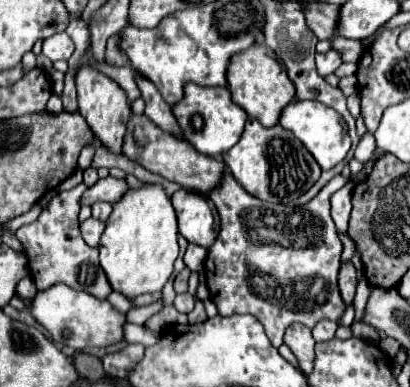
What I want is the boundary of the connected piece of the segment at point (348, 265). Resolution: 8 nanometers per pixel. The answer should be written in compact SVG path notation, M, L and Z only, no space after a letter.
M343 262L341 270L339 270L339 290L341 290L341 296L343 296L345 304L353 302L355 286L357 286L355 266L353 266L353 262Z

